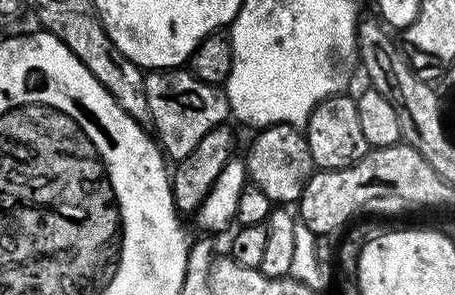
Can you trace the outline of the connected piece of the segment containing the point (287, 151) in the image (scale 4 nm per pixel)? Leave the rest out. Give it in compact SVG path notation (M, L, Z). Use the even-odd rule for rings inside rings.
M271 124L258 129L254 135L245 155L248 181L255 184L257 190L261 190L261 194L271 200L272 205L294 205L301 198L311 173L316 171L313 158L309 158L306 135L288 124Z

